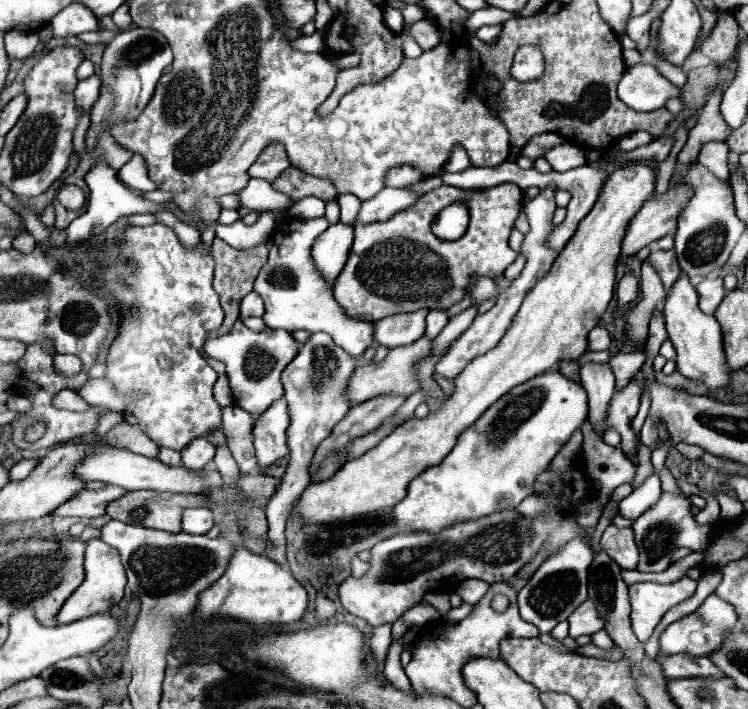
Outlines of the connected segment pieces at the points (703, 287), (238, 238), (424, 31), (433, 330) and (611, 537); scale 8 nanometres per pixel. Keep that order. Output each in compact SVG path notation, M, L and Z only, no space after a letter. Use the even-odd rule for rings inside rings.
M707 277L697 285L697 293L699 293L699 307L707 313L713 315L715 309L719 307L719 303L725 297L725 289L723 289L723 279L721 277Z
M265 211L261 219L257 219L255 225L245 225L241 219L233 225L217 225L217 237L229 243L235 249L249 249L259 243L267 241L267 235L271 235L275 227L275 211Z
M417 21L411 27L411 33L413 33L415 41L421 45L421 49L433 49L439 43L441 29L437 29L431 21Z
M429 311L427 315L427 329L425 329L425 335L429 335L431 339L439 335L439 331L447 325L449 317L447 317L447 311Z
M609 525L603 533L601 545L605 553L623 569L635 569L639 561L639 549L633 539L633 529L621 529L617 525Z

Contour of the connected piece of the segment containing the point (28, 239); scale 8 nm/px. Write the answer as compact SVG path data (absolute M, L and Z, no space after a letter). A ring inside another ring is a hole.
M17 229L17 237L13 239L13 249L27 255L27 253L31 253L31 243L35 243L33 237L25 229Z

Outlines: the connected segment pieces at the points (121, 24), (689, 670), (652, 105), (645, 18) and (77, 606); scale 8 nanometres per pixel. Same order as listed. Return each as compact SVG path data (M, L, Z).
M127 3L121 5L111 17L113 17L113 23L115 23L119 29L127 29L127 27L133 23L131 17L129 17L129 11L127 11Z
M657 655L657 661L663 665L663 671L671 679L689 679L689 677L709 677L709 679L721 679L725 677L719 667L709 657L691 657L691 655L671 655L663 659Z
M633 65L627 67L619 81L619 99L627 103L635 111L655 111L665 107L667 99L679 97L681 89L677 89L669 79L665 79L657 67L653 65Z
M647 11L645 15L639 15L639 17L633 17L629 19L627 23L627 29L625 33L637 43L637 51L643 53L647 47L649 47L649 27L651 27L651 21L659 17L657 11Z
M89 539L87 551L85 551L85 581L81 583L81 587L77 587L71 599L67 599L67 603L61 607L59 623L65 625L65 623L73 623L95 613L109 611L113 605L117 605L123 599L125 585L127 585L127 575L125 575L125 567L121 563L119 551L103 543L101 539Z

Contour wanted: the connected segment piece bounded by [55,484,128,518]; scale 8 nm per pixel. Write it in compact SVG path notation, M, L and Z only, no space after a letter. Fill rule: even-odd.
M107 484L99 491L91 491L91 489L83 489L77 497L72 497L63 503L63 507L57 507L55 515L63 515L63 517L87 517L97 518L106 514L106 507L117 497L123 496L128 491L121 489L117 485Z

